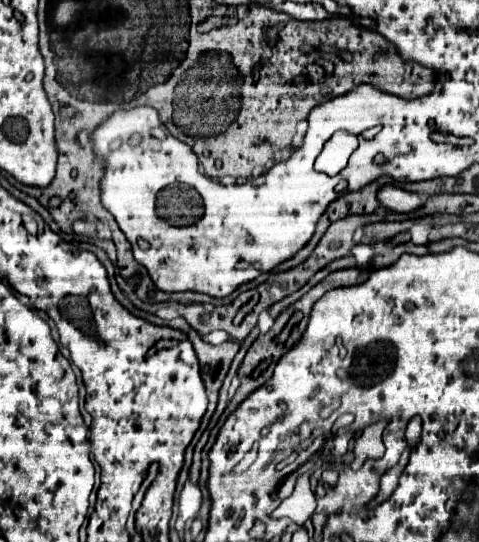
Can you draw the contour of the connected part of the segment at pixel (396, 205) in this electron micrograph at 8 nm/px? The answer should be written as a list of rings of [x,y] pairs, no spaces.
[[[385,184],[377,190],[377,198],[379,198],[379,204],[387,210],[393,210],[393,212],[411,212],[419,206],[423,206],[423,202],[419,200],[417,194],[413,192],[407,192],[407,190],[399,190],[391,184]]]

